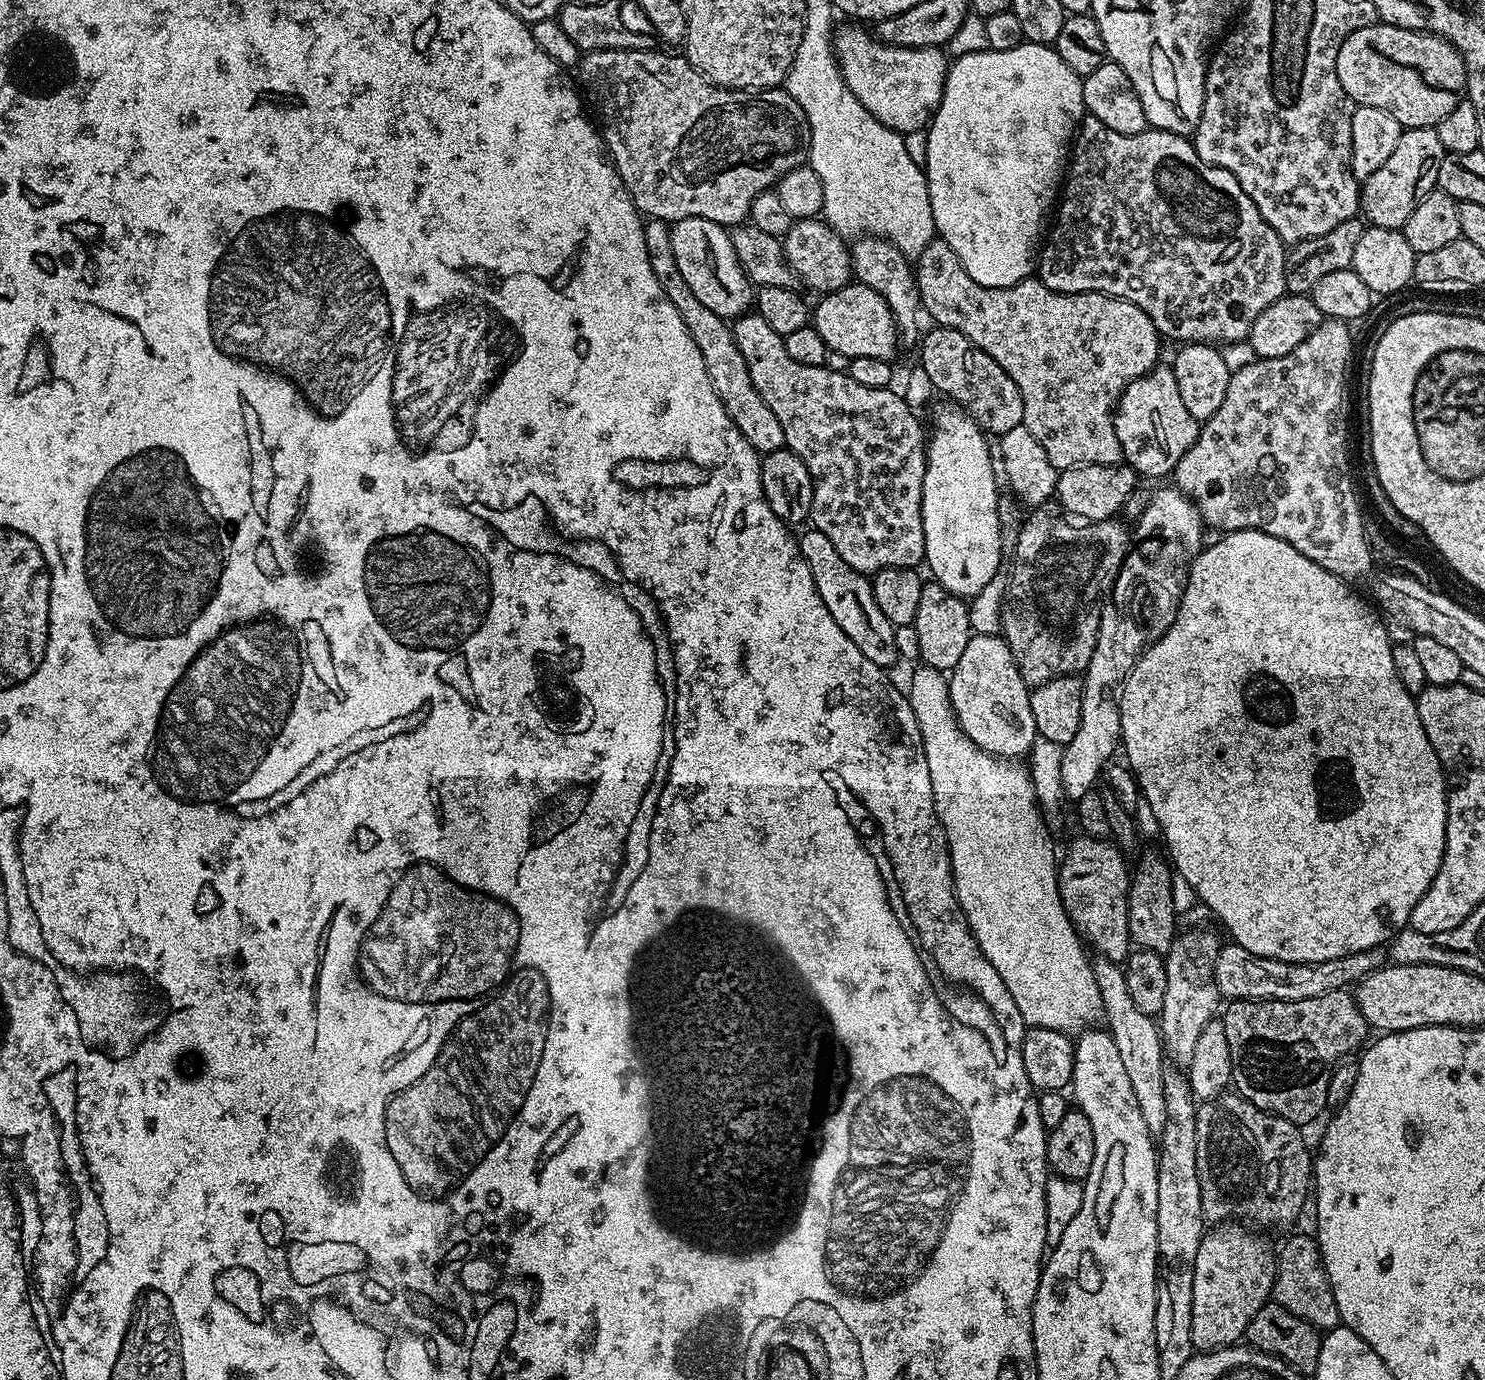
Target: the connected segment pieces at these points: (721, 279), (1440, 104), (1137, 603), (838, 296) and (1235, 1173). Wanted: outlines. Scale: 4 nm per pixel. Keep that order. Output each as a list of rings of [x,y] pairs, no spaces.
[[[682,218],[671,225],[671,230],[670,246],[674,262],[678,262],[678,274],[682,274],[686,286],[694,290],[694,298],[719,316],[745,315],[754,304],[754,285],[742,270],[738,254],[734,254],[729,229],[706,218]]]
[[[1383,22],[1354,30],[1342,42],[1336,73],[1353,105],[1378,106],[1398,118],[1401,129],[1435,128],[1466,96],[1466,66],[1450,42],[1433,32],[1415,32]]]
[[[1175,486],[1156,488],[1152,501],[1146,506],[1144,513],[1134,524],[1134,543],[1129,547],[1126,558],[1120,567],[1118,578],[1114,582],[1110,599],[1105,603],[1100,615],[1098,638],[1094,646],[1094,654],[1087,668],[1082,673],[1082,714],[1078,722],[1078,731],[1074,738],[1063,745],[1061,760],[1061,784],[1064,795],[1075,802],[1082,794],[1093,791],[1097,787],[1096,779],[1109,767],[1112,755],[1117,755],[1120,742],[1120,690],[1124,680],[1132,672],[1132,667],[1142,658],[1142,654],[1154,642],[1161,640],[1170,630],[1174,618],[1180,609],[1180,600],[1184,597],[1184,586],[1188,582],[1188,571],[1196,555],[1202,551],[1200,539],[1206,533],[1206,525],[1200,519],[1200,511],[1196,505]]]
[[[849,282],[838,290],[821,295],[810,316],[813,328],[822,334],[822,342],[826,342],[829,353],[836,352],[843,358],[861,356],[862,358],[893,359],[895,354],[894,336],[898,334],[892,311],[886,306],[882,294],[870,290],[870,286],[859,282]]]
[[[1225,1090],[1214,1099],[1203,1101],[1196,1109],[1196,1145],[1205,1221],[1212,1226],[1225,1222],[1247,1222],[1261,1229],[1290,1227],[1303,1214],[1304,1203],[1307,1200],[1309,1203],[1314,1188],[1314,1156],[1310,1148],[1308,1152],[1300,1132],[1303,1131],[1286,1118],[1262,1111],[1254,1106],[1254,1102],[1232,1090]]]

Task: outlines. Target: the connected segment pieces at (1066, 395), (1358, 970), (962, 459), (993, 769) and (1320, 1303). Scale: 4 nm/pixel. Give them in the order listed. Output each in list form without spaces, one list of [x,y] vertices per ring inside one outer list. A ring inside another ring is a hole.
[[[939,238],[931,240],[926,250],[915,257],[914,271],[923,311],[927,315],[929,312],[939,327],[966,334],[974,346],[990,354],[1014,378],[1024,403],[1023,424],[1042,442],[1046,458],[1057,470],[1083,464],[1119,465],[1124,460],[1112,421],[1116,403],[1127,384],[1157,367],[1162,343],[1154,322],[1141,308],[1101,292],[1055,292],[1039,278],[1029,278],[1009,288],[987,288],[966,274],[958,254]]]
[[[1228,942],[1219,949],[1214,962],[1214,978],[1221,997],[1233,1000],[1281,1000],[1282,1002],[1302,1002],[1302,998],[1322,998],[1327,992],[1351,989],[1360,979],[1385,967],[1386,952],[1383,947],[1355,952],[1330,962],[1278,962],[1274,958],[1262,958],[1250,954],[1238,943]]]
[[[948,402],[945,403],[944,413],[940,416],[940,421],[936,424],[936,429],[931,429],[930,435],[926,440],[926,451],[928,453],[928,465],[926,466],[926,474],[922,482],[922,518],[924,519],[924,533],[926,534],[926,550],[924,558],[926,568],[933,572],[933,577],[944,578],[940,576],[948,576],[955,568],[996,568],[1000,564],[1000,548],[1002,549],[1002,537],[1000,535],[1000,501],[1002,493],[996,489],[996,476],[998,480],[998,468],[994,463],[994,452],[988,449],[989,437],[984,429],[969,418],[968,413],[963,408]]]
[[[920,666],[906,687],[906,695],[922,734],[926,766],[930,766],[936,817],[948,839],[956,900],[982,954],[1006,982],[1006,990],[1010,990],[1010,998],[1014,998],[1025,1025],[1065,1034],[1099,1025],[1096,1023],[1105,1019],[1102,994],[1098,992],[1098,982],[1094,982],[1092,960],[1082,937],[1060,901],[1058,852],[1056,856],[1029,769],[1015,759],[990,755],[963,732],[952,709],[945,673]]]
[[[1315,1235],[1292,1236],[1285,1242],[1284,1249],[1279,1249],[1271,1299],[1313,1324],[1317,1330],[1331,1330],[1341,1323],[1338,1302],[1334,1302],[1330,1278],[1324,1269]]]

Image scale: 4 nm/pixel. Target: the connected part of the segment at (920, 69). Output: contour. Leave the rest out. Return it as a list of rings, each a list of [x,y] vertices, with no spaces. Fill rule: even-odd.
[[[848,22],[845,28],[837,27],[834,32],[834,47],[836,50],[836,60],[840,63],[840,73],[850,86],[850,90],[858,102],[882,126],[901,134],[906,132],[919,132],[927,129],[932,116],[936,113],[936,108],[940,105],[944,80],[948,77],[949,57],[943,56],[940,48],[899,48],[893,44],[881,42],[867,27],[856,22]]]

